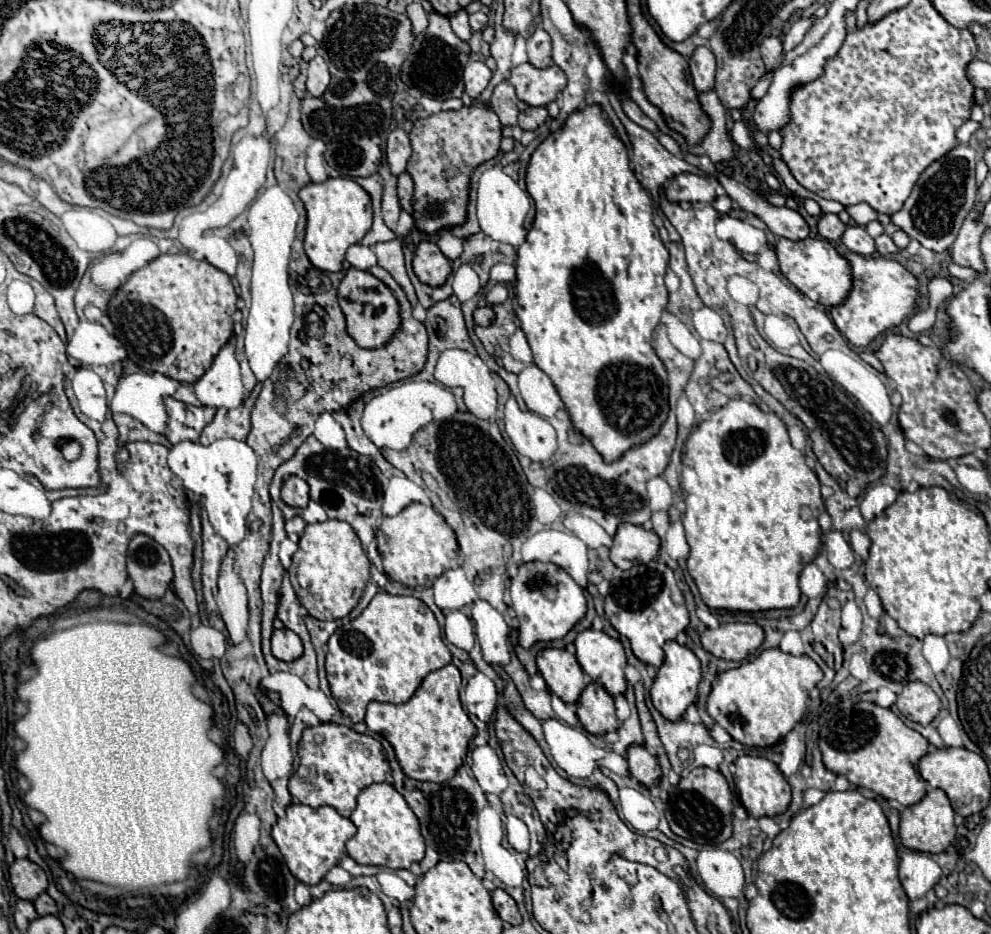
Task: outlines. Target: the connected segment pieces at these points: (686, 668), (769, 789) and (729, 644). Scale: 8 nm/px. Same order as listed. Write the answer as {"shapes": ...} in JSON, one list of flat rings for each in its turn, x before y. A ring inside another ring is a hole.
{"shapes":[[[675,640,665,642,663,650,665,650,665,660,653,680,651,700,653,700,653,706,663,716,667,716,667,720,679,720,679,716,683,716,685,708,689,704,693,704,693,700,697,698,697,684,701,680,701,664,699,664,699,658,687,646,681,646]],[[739,756,735,760,735,788,737,794,741,798,741,804,745,806,745,810,753,816,753,818,761,818,761,816,777,816,783,814,791,802,791,786,787,784,785,776,781,774,781,770,777,768,775,762,763,758,763,756]],[[727,622,719,624,715,630,707,628,701,634,701,644,709,654,735,662,741,662,753,654,763,640,763,628,753,622]]]}

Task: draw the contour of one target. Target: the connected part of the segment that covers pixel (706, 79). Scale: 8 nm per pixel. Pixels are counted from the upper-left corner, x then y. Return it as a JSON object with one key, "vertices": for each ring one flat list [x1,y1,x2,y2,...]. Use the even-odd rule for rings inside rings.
{"vertices":[[699,46,689,60,691,78,697,92,709,92,715,84,715,56,705,46]]}

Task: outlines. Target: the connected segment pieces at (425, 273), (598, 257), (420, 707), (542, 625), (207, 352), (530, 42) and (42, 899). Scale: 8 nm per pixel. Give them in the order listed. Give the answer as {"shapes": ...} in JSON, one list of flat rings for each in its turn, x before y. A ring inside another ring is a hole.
{"shapes":[[[421,242,415,250,413,272,423,284,443,286,451,274,451,260,445,258,435,242]],[[591,104,581,110,575,110,567,118,563,128,559,128,557,132,553,132,549,138,545,138,539,144,539,148,533,152,531,162,527,166,525,184,527,184,527,192,535,200,537,214,535,214,533,228,529,230,525,244,521,244,517,248,515,296,519,302,519,308,516,308,515,314,521,322,521,330,525,332,527,342,533,350,535,364,539,368,543,368,543,372,547,372,551,382,557,386,557,392,559,392,561,400,565,402,567,412,571,414,573,426,595,444,595,448,601,452,601,456,607,462,611,462,611,460,617,460,619,456,623,456,623,452,627,452,627,448,647,442,651,436,655,436,655,432,661,428,661,424,669,412,667,372,663,368,663,362,657,358,655,350,651,348,653,330,657,328,659,318,667,306,667,288,665,288,663,278,665,278,665,270,667,270,669,252,659,238,657,226,653,224,653,206,651,206,649,192,635,178,635,174,629,166,627,146,621,142,621,138,613,130,613,126,609,126,599,104]],[[447,664,425,676,417,692,405,704,369,702,365,724,371,732,381,734,395,748,397,760,407,776,413,780,443,782,449,780,467,756,469,742,477,728,461,708,459,697,461,674,457,666]],[[545,562,521,564,517,576,511,578,509,594,513,600,511,608,515,610,517,620,519,620,519,644,523,648,531,648,535,642,549,642,549,640,563,638,585,616,585,610,587,610,587,600,585,600,583,588,577,586,573,582,573,578,567,576,567,572,555,564,545,564]],[[177,252,161,254,147,266,133,272,127,278,127,282,111,296,107,314,115,326,119,342,127,350,127,356,133,364,147,372,159,372,173,380,191,384,209,370,219,348,231,338,231,314,235,310,237,294,231,278,225,272,211,266,207,260,195,260,187,252]],[[537,28,531,34,531,38,527,38,527,54,529,54,529,64,533,64,535,68,547,68,553,64,551,36,543,28]],[[43,892,35,902,35,910,37,910,37,914,39,916,47,916,47,914,57,914,57,904,53,902,53,898,47,894,47,892]]]}

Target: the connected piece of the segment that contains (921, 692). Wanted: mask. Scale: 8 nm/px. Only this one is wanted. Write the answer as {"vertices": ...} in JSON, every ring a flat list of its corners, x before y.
{"vertices":[[909,682,897,696,897,708,907,720,929,724,939,714,941,700,931,690,931,686,923,682]]}

